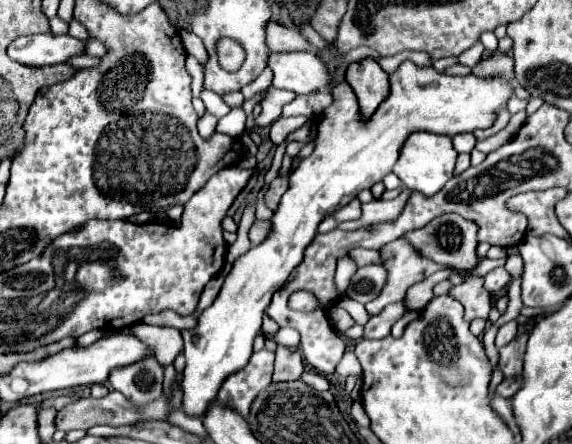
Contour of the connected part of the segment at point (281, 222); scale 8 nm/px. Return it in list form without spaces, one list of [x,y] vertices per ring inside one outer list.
[[[403,61],[399,69],[389,75],[389,95],[383,99],[383,103],[371,117],[361,115],[359,101],[347,81],[335,83],[331,87],[331,95],[333,95],[333,103],[327,109],[323,109],[321,115],[315,117],[315,127],[317,127],[315,149],[291,173],[289,189],[281,197],[281,203],[271,219],[271,235],[263,243],[251,247],[245,255],[241,255],[233,263],[217,299],[213,301],[211,307],[207,307],[201,313],[197,327],[183,331],[187,365],[183,371],[181,389],[183,389],[183,409],[187,415],[201,417],[211,405],[211,401],[217,397],[217,391],[223,379],[247,365],[253,353],[253,339],[261,329],[261,319],[265,309],[271,303],[273,293],[281,289],[281,285],[289,279],[291,271],[303,261],[303,253],[307,245],[311,245],[311,241],[315,239],[319,223],[327,215],[351,203],[363,189],[371,189],[371,185],[383,181],[383,177],[391,173],[399,157],[399,149],[411,133],[429,131],[439,135],[457,135],[457,133],[471,133],[475,129],[487,129],[495,121],[495,111],[503,107],[507,99],[513,95],[513,87],[509,81],[499,77],[491,77],[491,79],[479,79],[475,75],[449,77],[449,75],[437,73],[433,67],[417,67],[411,61]]]

